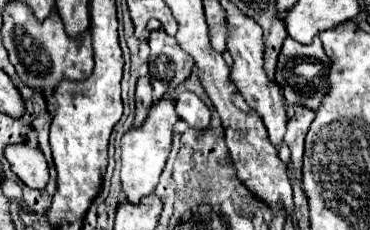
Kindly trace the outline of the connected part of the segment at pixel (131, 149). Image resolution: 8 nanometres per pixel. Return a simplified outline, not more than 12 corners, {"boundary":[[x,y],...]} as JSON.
{"boundary":[[172,99],[120,141],[122,193],[148,197],[172,147]]}

